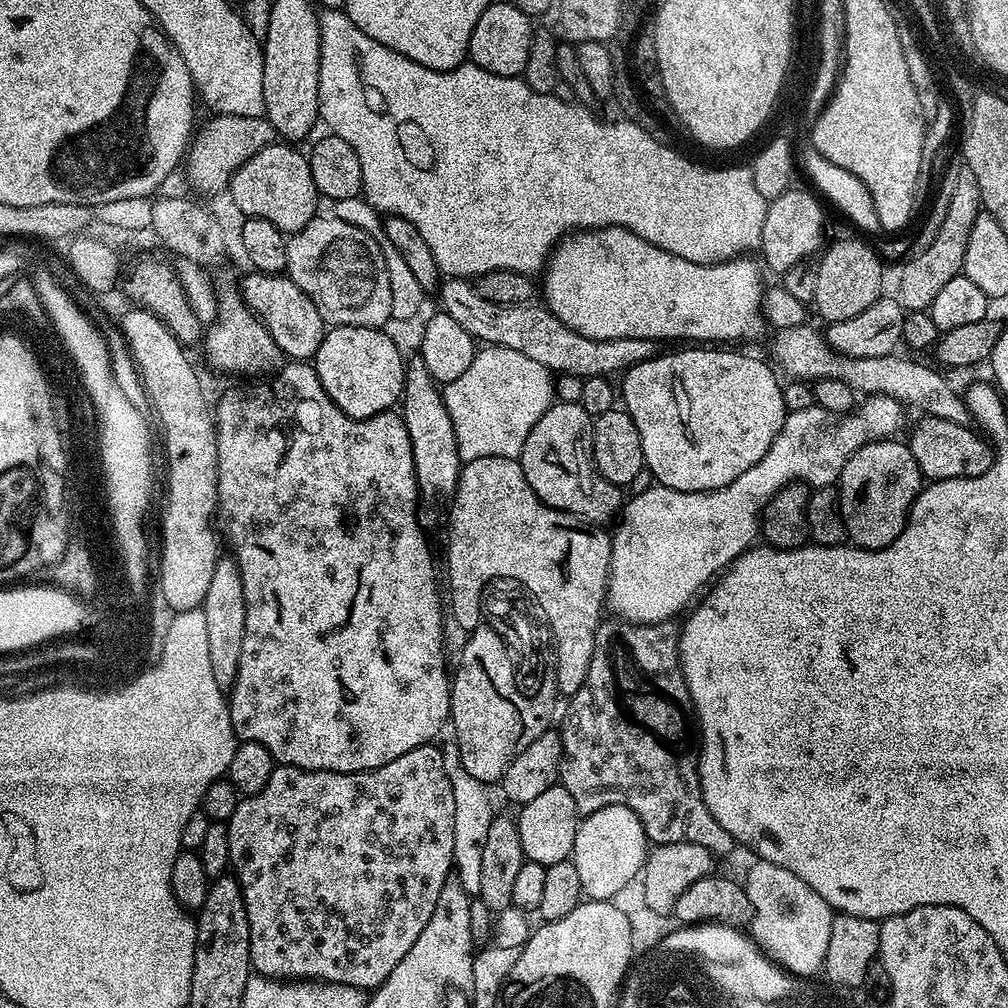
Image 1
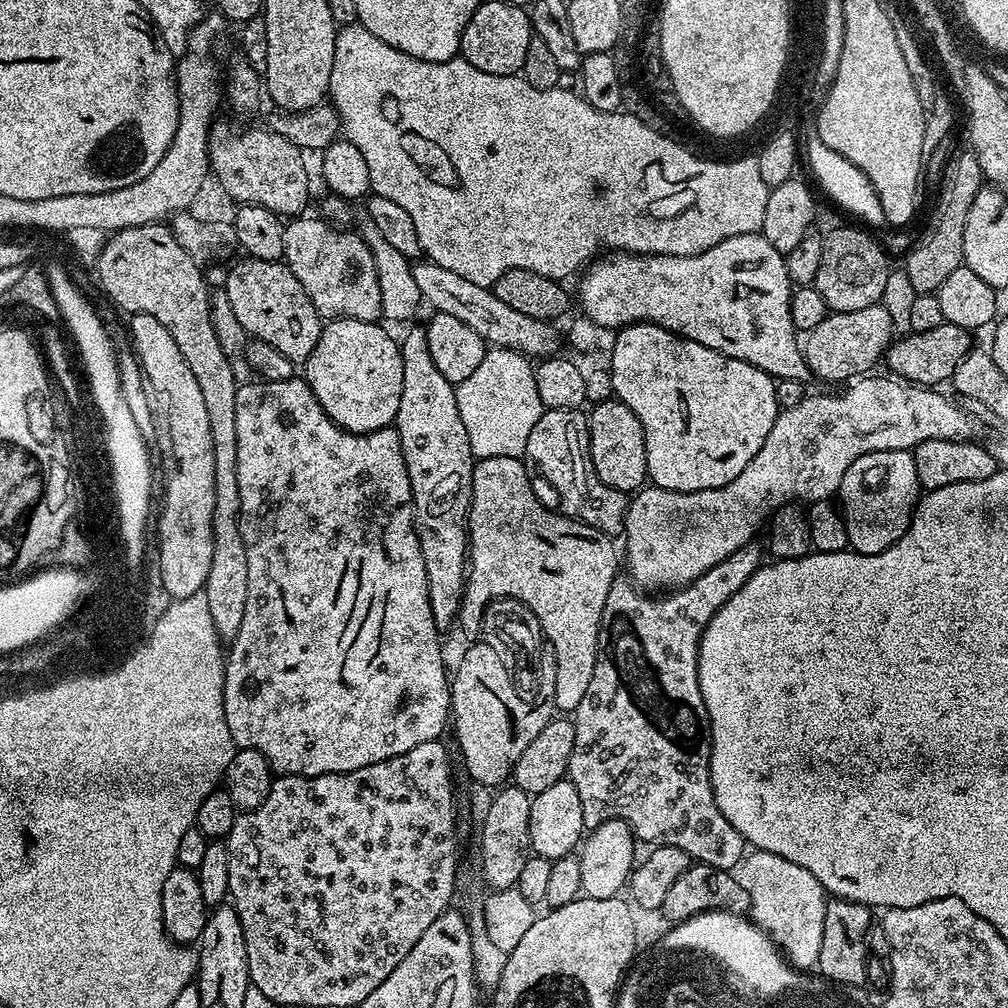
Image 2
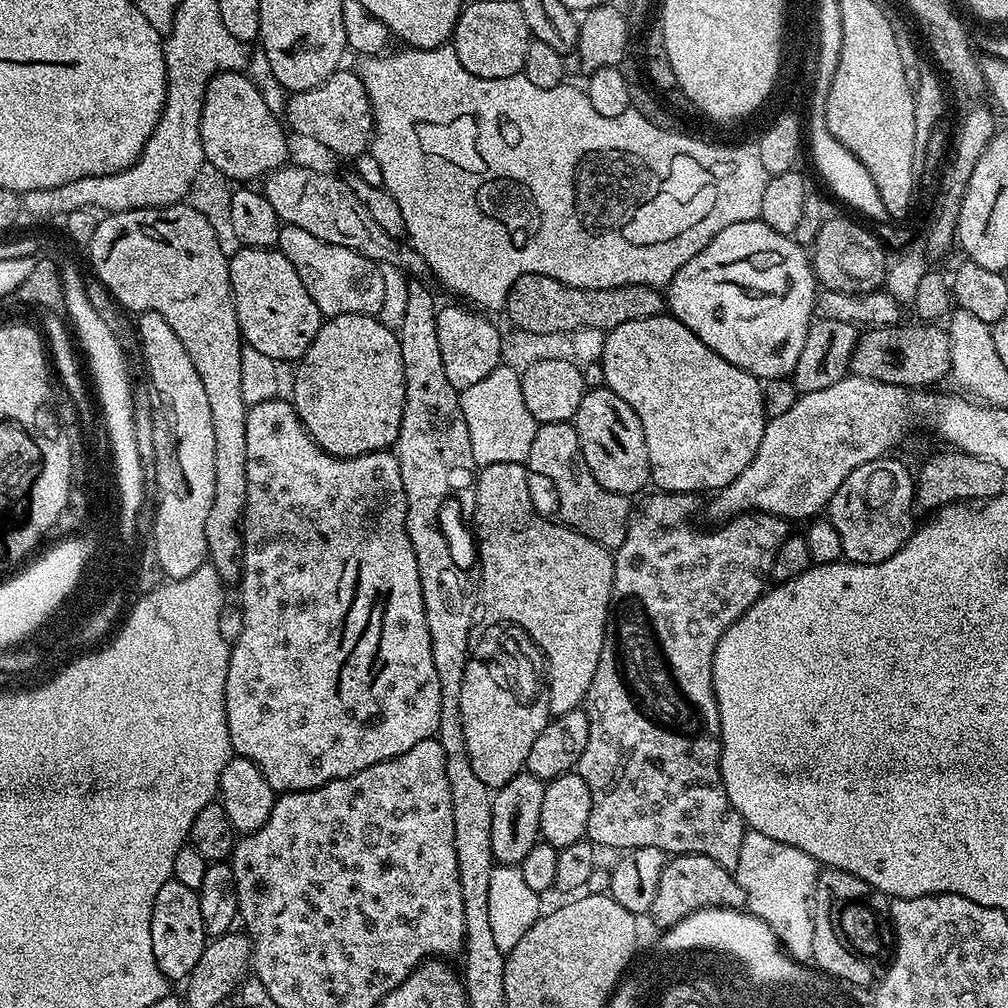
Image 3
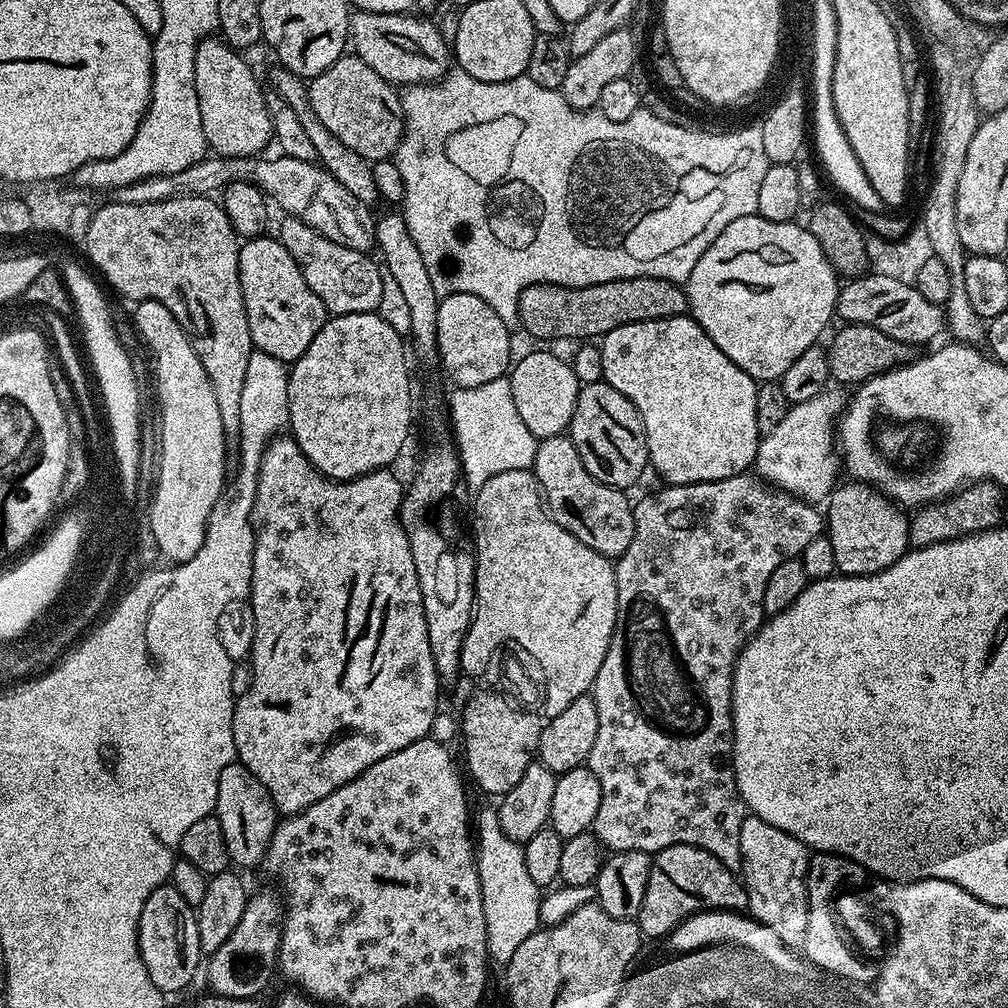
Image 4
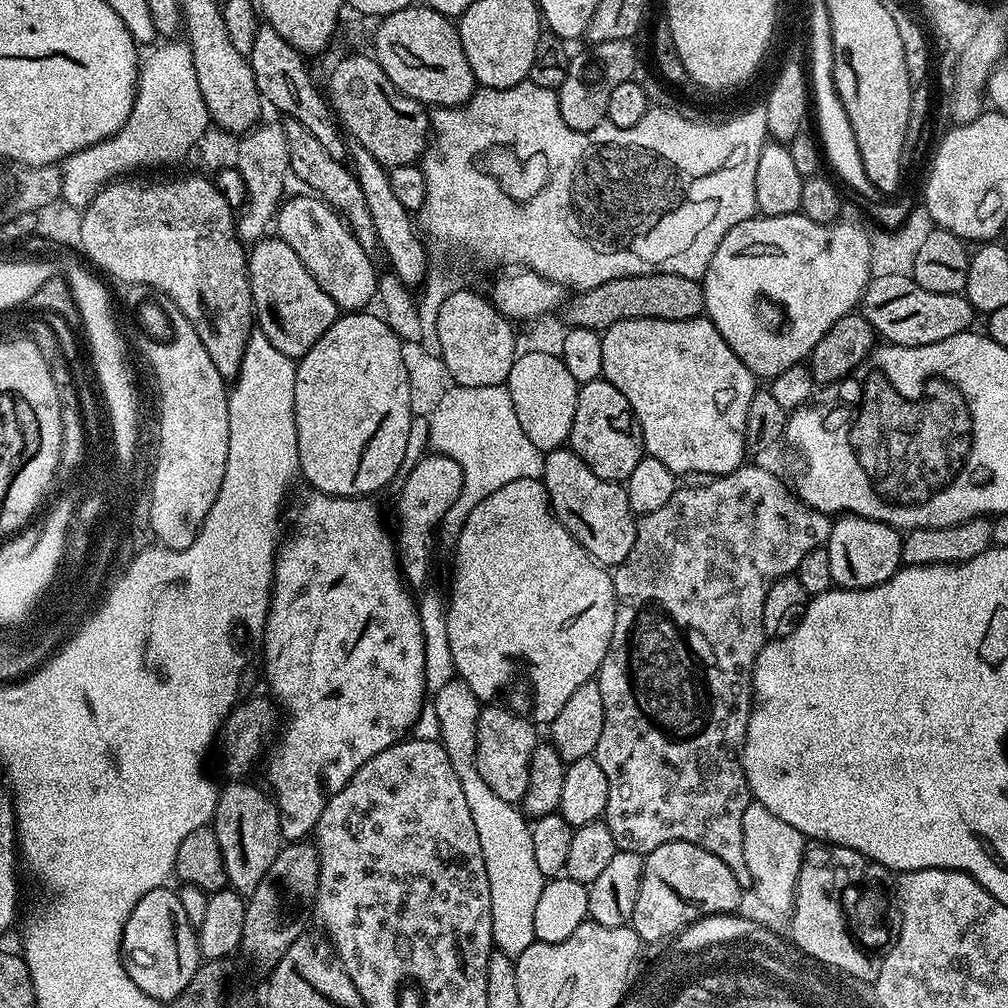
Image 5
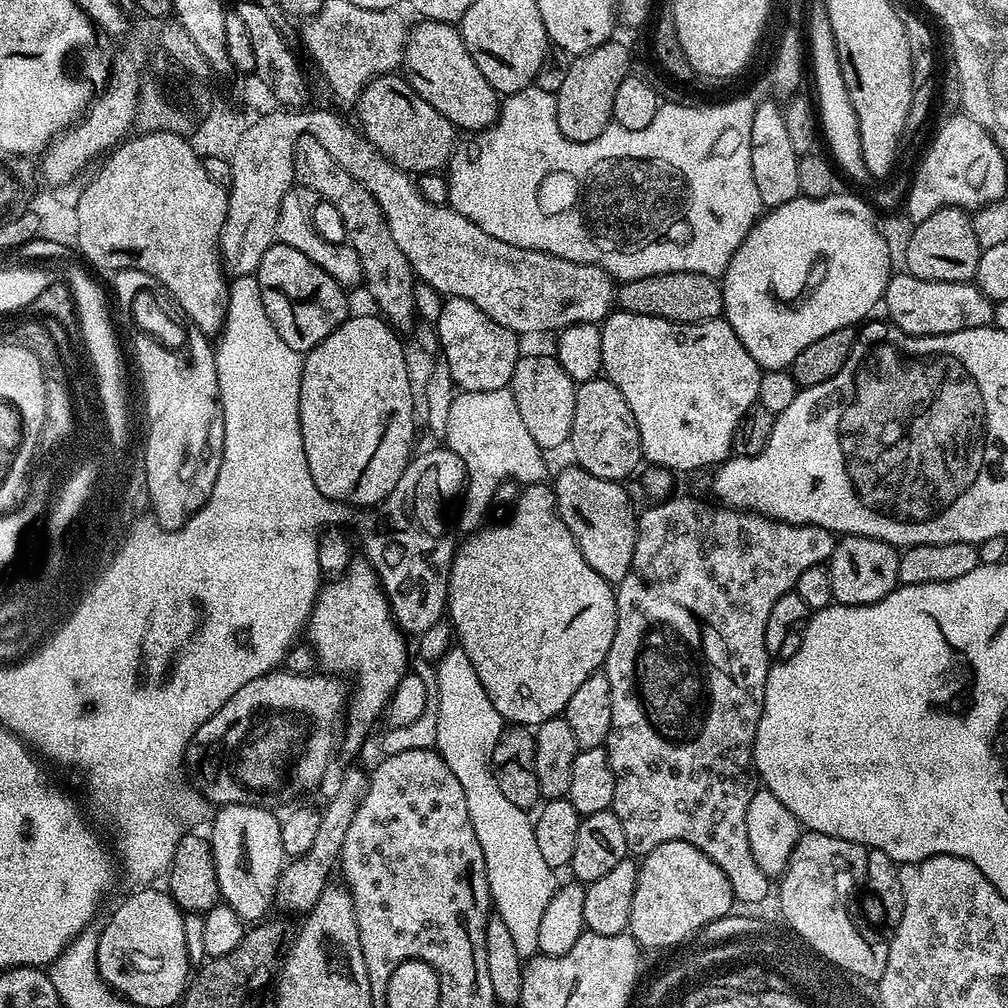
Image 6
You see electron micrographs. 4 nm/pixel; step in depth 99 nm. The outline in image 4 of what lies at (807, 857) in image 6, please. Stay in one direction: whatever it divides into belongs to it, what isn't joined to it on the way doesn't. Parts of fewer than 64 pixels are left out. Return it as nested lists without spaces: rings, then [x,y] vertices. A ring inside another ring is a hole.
[[[816,852],[808,861],[808,876],[804,880],[808,891],[808,913],[806,938],[802,945],[803,955],[810,963],[820,960],[824,968],[836,968],[836,972],[844,972],[844,976],[856,976],[856,980],[868,980],[868,976],[878,976],[878,968],[875,963],[857,955],[850,947],[849,941],[842,935],[841,925],[836,922],[834,901],[841,895],[842,890],[859,889],[865,883],[864,879],[866,879],[864,867],[858,862],[838,854]]]

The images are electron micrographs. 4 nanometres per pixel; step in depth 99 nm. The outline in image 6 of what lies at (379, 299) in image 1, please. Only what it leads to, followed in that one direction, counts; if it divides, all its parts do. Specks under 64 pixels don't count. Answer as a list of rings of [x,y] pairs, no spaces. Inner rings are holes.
[[[292,186],[292,189],[281,200],[279,197],[278,207],[275,209],[278,214],[278,222],[276,223],[277,241],[286,246],[294,246],[294,250],[306,254],[306,258],[310,258],[310,262],[322,266],[322,270],[326,270],[326,274],[330,274],[330,278],[338,281],[345,290],[352,290],[355,284],[359,285],[364,279],[362,262],[356,251],[348,243],[339,242],[340,244],[335,244],[334,241],[327,240],[316,229],[316,224],[312,221],[312,215],[316,212],[316,204],[318,205],[316,192],[299,186]]]

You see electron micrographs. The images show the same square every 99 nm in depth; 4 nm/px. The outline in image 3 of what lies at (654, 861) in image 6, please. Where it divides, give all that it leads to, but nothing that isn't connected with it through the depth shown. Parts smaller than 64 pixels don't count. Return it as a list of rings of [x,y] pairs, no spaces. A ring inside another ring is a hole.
[[[673,855],[664,865],[662,878],[659,879],[658,894],[654,894],[650,919],[660,930],[667,930],[704,909],[740,910],[744,907],[744,891],[742,886],[738,886],[735,875],[729,869],[718,866],[718,862],[705,856]]]

